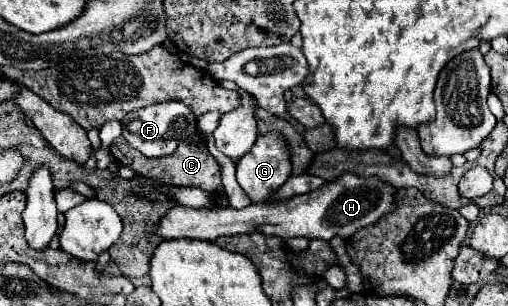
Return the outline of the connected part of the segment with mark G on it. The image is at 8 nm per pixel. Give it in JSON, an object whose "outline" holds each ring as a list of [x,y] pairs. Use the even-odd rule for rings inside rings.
{"outline":[[[269,132],[261,134],[253,148],[237,162],[237,182],[245,190],[247,196],[251,196],[251,202],[267,202],[273,192],[277,192],[285,180],[291,176],[291,152],[289,144],[283,134]]]}

